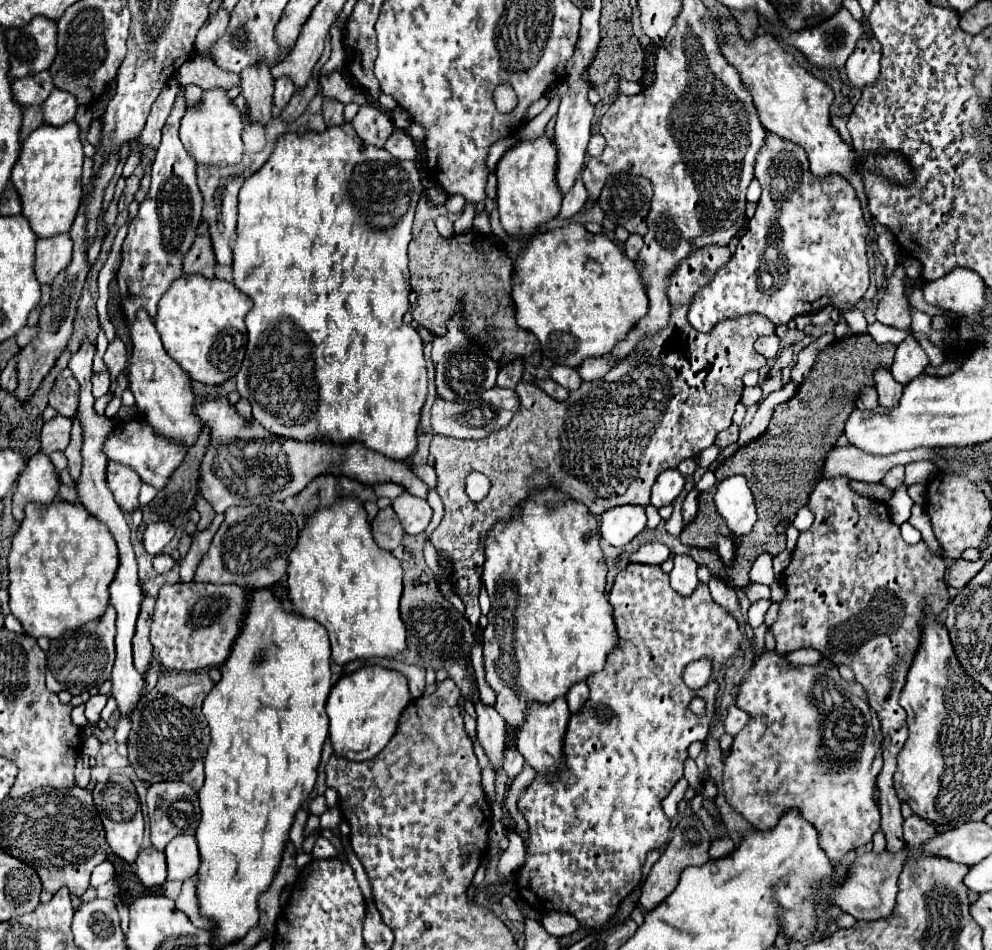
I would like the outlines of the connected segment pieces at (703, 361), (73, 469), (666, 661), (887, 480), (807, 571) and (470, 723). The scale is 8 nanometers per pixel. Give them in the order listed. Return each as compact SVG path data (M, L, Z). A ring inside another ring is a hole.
M707 246L687 256L683 264L679 264L679 270L675 270L675 278L667 290L671 300L671 322L667 330L663 330L657 338L645 338L639 342L639 350L635 350L631 358L619 362L619 366L613 366L607 378L583 382L579 390L569 394L567 402L555 402L535 384L521 380L515 392L521 398L523 410L503 430L489 434L485 440L457 440L441 434L433 436L429 450L435 458L437 492L443 500L445 516L433 530L429 542L437 552L451 560L453 590L463 600L465 616L471 624L477 624L479 620L478 596L485 562L485 538L491 526L507 522L515 514L519 502L523 504L533 492L553 486L571 500L585 504L593 516L599 516L617 504L647 506L651 502L651 486L661 470L675 468L685 458L695 458L701 450L715 442L715 436L723 428L731 426L731 416L741 400L745 372L761 370L767 364L767 360L755 352L753 342L763 334L775 334L775 324L761 314L745 314L733 320L727 318L709 334L703 334L687 322L687 310L693 296L707 286L719 266L725 266L729 260L729 248L719 246ZM475 470L483 472L491 480L491 492L481 502L473 502L465 492L465 478Z
M73 418L73 432L71 432L71 442L65 450L65 456L69 460L69 474L73 482L79 482L81 476L81 430L77 418Z
M627 564L627 568L617 574L607 598L613 606L619 644L607 658L603 672L587 680L591 690L589 704L579 714L573 714L567 726L567 778L547 780L535 776L527 792L519 798L519 808L527 818L531 834L525 866L517 872L521 896L539 912L565 910L585 928L603 928L607 924L617 912L619 902L641 880L647 852L667 842L671 822L663 814L661 800L683 776L689 744L707 738L715 718L719 690L715 678L743 642L737 620L713 602L707 584L699 584L691 596L681 596L671 588L669 574L665 574L661 566ZM701 658L711 660L713 674L703 688L691 690L683 682L683 670L687 664ZM693 696L701 696L707 702L707 714L703 718L689 710Z
M901 465L895 466L891 470L889 470L889 472L883 478L882 483L885 484L887 488L895 490L899 486L899 484L902 483L904 475L905 467Z
M831 478L831 480L819 480L813 494L809 496L809 502L807 502L807 508L815 514L815 522L811 524L809 530L801 532L799 534L799 540L797 540L797 546L791 554L791 564L785 568L783 576L785 576L785 588L787 588L787 594L785 598L781 600L781 606L779 606L779 618L777 622L771 626L771 632L775 636L775 652L785 656L793 650L799 650L799 648L813 648L817 650L825 660L829 660L833 666L839 666L839 664L845 664L853 670L855 674L855 680L865 688L867 692L867 702L869 706L877 712L879 720L881 720L881 728L883 728L883 760L885 760L885 766L877 778L877 788L879 788L879 808L881 808L881 830L885 834L885 840L887 840L887 852L889 854L899 854L903 848L905 848L905 840L903 840L903 830L901 830L901 824L903 824L903 816L901 816L901 802L897 798L897 792L893 788L893 774L895 774L895 768L897 768L897 754L899 750L903 748L905 740L907 740L907 722L905 722L905 710L899 706L899 694L907 682L907 670L911 668L913 660L915 660L915 652L919 650L919 644L921 644L921 636L923 636L923 624L927 618L939 618L941 612L945 610L945 606L949 604L949 594L947 594L947 584L945 584L945 574L947 574L947 564L943 558L935 556L929 552L929 548L925 546L925 542L919 542L915 546L907 544L901 534L899 534L899 526L891 520L889 516L889 506L879 502L879 500L871 500L871 498L865 498L865 496L859 496L855 494L851 488L849 488L849 478Z
M461 698L461 713L463 714L465 728L471 740L477 740L476 719L472 718L464 711L465 698Z

